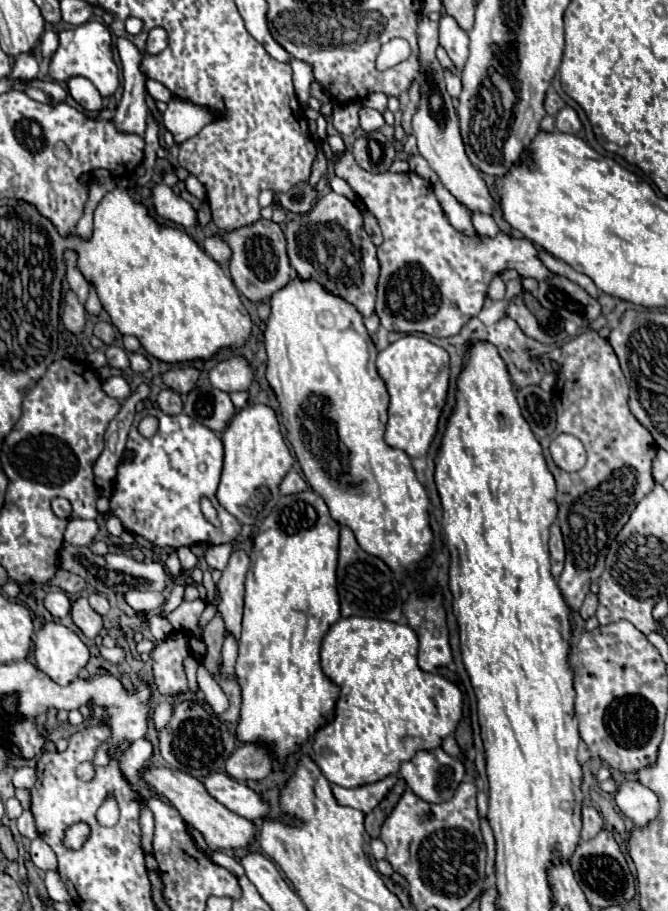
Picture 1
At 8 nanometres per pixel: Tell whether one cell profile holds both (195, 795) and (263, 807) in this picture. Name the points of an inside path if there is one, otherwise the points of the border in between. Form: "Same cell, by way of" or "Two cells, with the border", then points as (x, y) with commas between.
Two cells, with the border (203, 781), (205, 790), (208, 790), (208, 793), (216, 801), (222, 803), (230, 811), (234, 811), (234, 813), (256, 822)

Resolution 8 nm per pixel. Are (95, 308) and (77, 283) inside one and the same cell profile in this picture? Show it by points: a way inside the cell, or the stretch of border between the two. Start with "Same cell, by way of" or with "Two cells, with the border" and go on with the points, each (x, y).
Two cells, with the border (84, 304), (87, 301), (87, 298), (89, 297), (90, 285)

